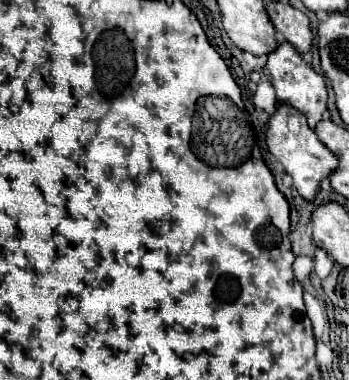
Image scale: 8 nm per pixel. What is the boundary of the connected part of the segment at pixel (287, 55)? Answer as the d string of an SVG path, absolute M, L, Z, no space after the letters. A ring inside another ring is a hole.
M282 42L278 44L278 48L268 54L268 64L266 64L268 72L270 72L270 80L272 86L276 88L276 96L282 102L288 102L290 106L294 106L298 112L302 112L308 118L308 124L314 128L320 120L322 114L326 112L326 82L324 78L300 56L300 52L294 50L294 46L290 42Z

